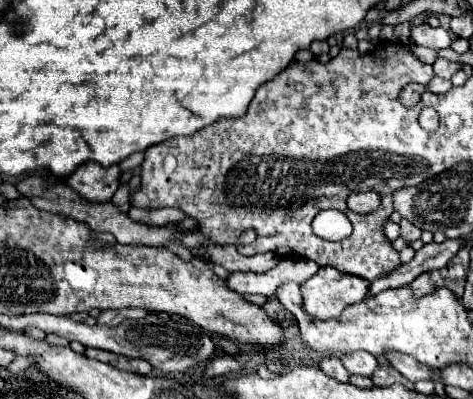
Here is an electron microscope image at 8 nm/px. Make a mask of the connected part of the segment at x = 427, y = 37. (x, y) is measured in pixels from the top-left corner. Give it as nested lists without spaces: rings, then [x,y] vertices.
[[[427,23],[423,25],[413,25],[411,29],[411,37],[415,39],[417,45],[429,47],[433,51],[441,51],[447,49],[451,45],[451,31],[443,29],[443,27],[429,27]]]

